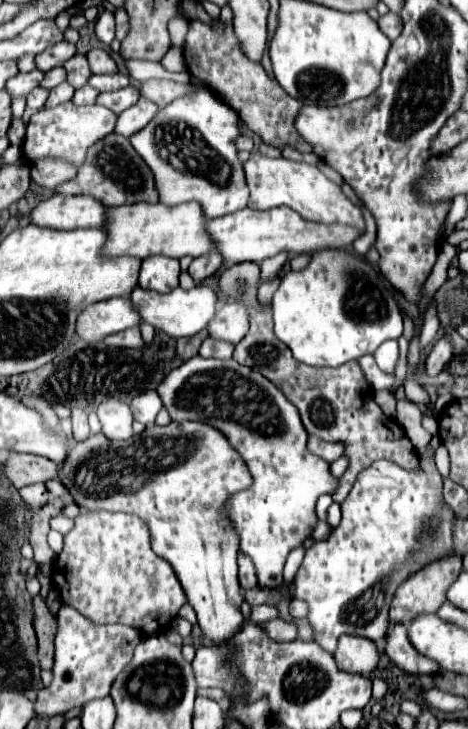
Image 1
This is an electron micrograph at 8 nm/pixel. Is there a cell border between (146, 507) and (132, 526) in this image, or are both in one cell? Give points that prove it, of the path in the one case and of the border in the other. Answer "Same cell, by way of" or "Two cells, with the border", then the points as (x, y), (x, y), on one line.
Two cells, with the border (97, 510), (124, 512), (137, 515), (148, 526), (151, 539), (151, 548), (154, 550), (154, 553), (156, 553), (156, 555), (159, 556)

